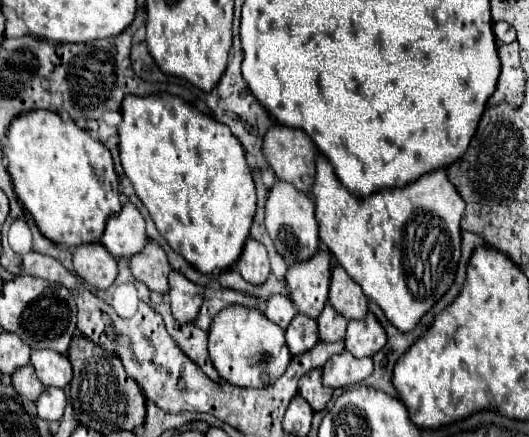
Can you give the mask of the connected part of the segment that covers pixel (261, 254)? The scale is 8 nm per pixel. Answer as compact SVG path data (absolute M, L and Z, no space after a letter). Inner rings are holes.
M249 238L247 244L245 244L245 250L237 262L237 268L241 272L241 276L253 284L253 286L261 286L265 284L267 276L271 274L271 268L269 268L269 256L267 256L267 250L261 242Z

